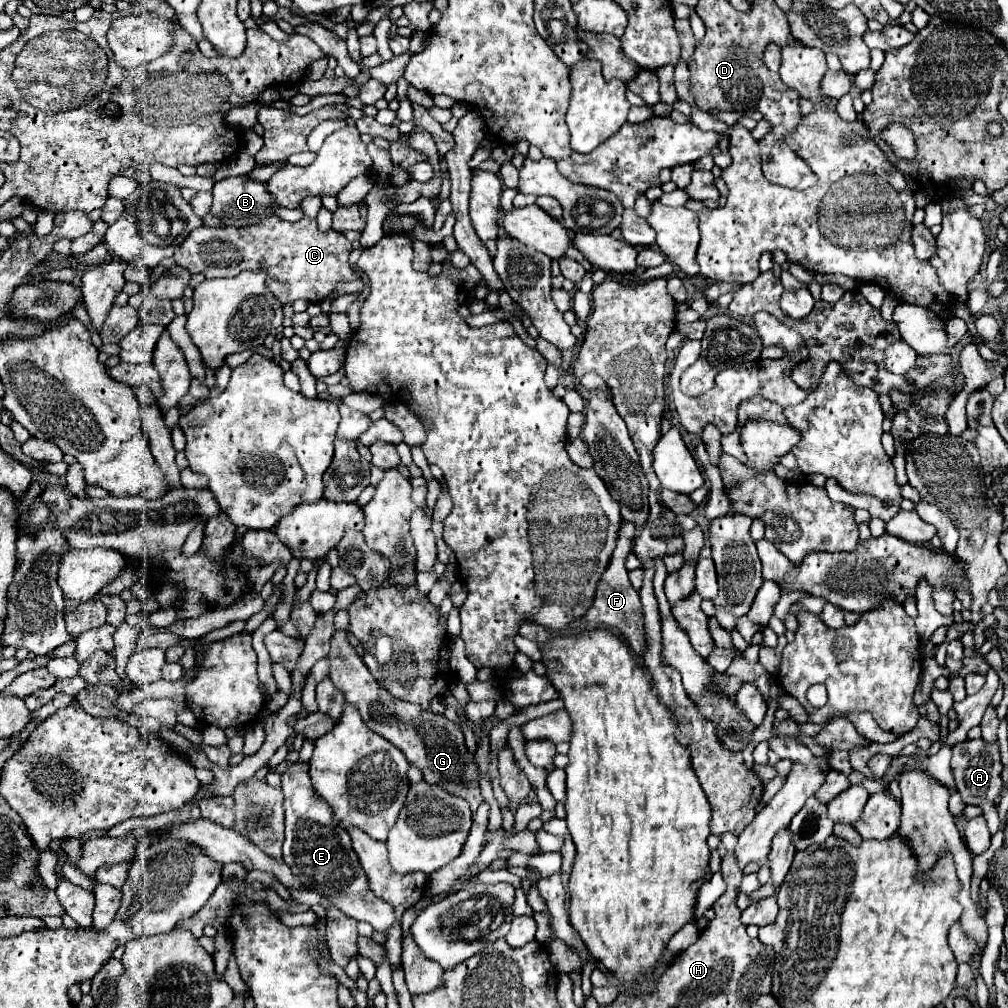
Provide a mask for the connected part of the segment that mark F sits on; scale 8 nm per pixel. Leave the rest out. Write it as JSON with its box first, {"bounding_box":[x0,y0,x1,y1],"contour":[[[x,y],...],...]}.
{"bounding_box":[586,521,644,653],"contour":[[[624,521],[622,527],[620,527],[618,545],[616,545],[616,549],[614,549],[610,567],[604,571],[604,575],[602,575],[602,579],[600,579],[600,583],[598,583],[598,589],[596,589],[596,595],[594,595],[594,603],[592,603],[592,607],[588,609],[586,619],[592,621],[592,623],[602,623],[602,625],[606,625],[606,627],[616,627],[616,629],[626,637],[626,641],[630,643],[630,647],[632,647],[636,653],[642,653],[642,651],[644,651],[642,607],[640,607],[638,591],[632,587],[632,583],[630,583],[630,579],[628,579],[628,571],[626,571],[626,567],[624,567],[626,557],[628,557],[628,553],[632,551],[632,545],[634,545],[634,537],[636,537],[636,527],[634,527],[634,523]]]}

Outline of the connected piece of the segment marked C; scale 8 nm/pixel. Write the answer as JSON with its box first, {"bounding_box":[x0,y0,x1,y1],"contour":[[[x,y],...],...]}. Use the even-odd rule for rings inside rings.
{"bounding_box":[174,217,356,305],"contour":[[[268,217],[266,221],[250,227],[200,227],[194,229],[182,245],[176,247],[174,261],[192,273],[202,273],[206,279],[234,277],[244,269],[264,267],[268,273],[268,287],[282,299],[282,305],[296,299],[322,301],[340,281],[354,281],[356,275],[348,265],[352,251],[350,241],[336,233],[320,233],[316,219],[304,217],[296,223]],[[262,261],[262,265],[260,265]]]}

